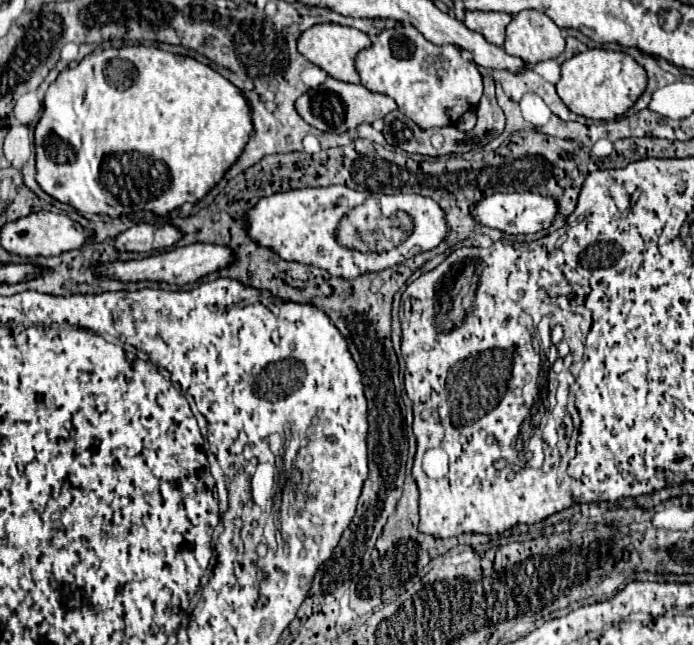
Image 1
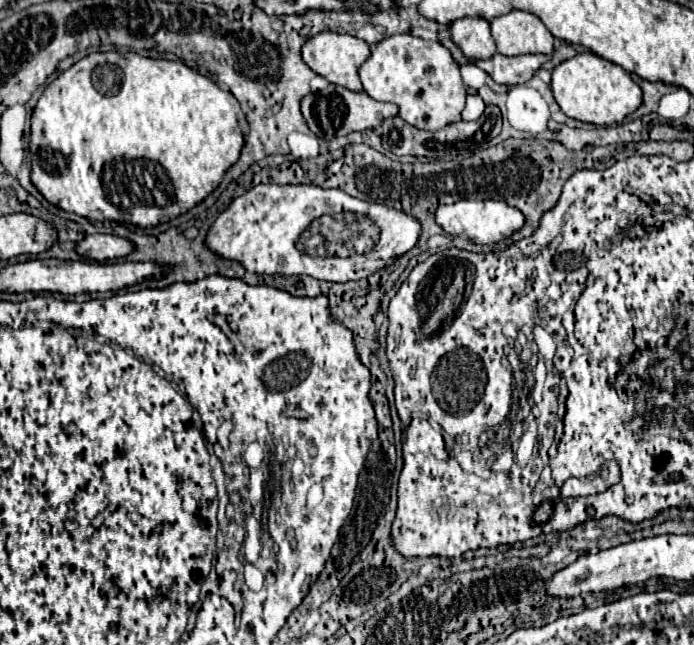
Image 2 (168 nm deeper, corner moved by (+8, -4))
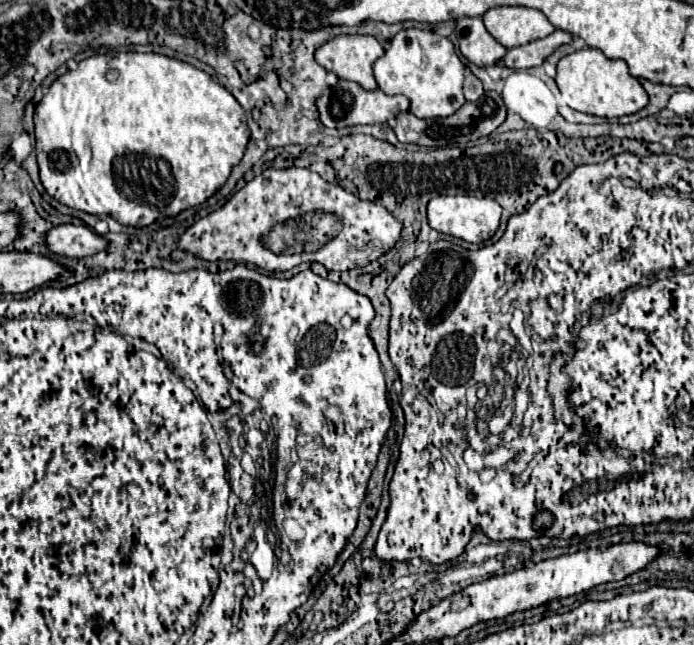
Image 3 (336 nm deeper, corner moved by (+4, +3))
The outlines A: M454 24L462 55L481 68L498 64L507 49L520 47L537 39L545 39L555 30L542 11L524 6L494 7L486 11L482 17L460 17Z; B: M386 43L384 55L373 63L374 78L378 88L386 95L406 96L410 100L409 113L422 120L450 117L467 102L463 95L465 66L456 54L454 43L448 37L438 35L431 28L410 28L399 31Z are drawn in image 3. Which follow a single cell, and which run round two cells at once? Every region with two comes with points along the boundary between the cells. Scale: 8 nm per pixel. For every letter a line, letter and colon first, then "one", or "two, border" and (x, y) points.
A: two, border (481, 17), (485, 28), (507, 48)
B: one

